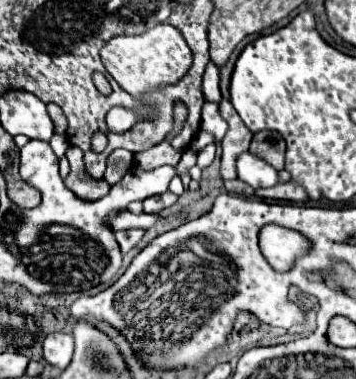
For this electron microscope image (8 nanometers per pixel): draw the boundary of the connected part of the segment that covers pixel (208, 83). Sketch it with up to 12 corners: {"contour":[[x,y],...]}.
{"contour":[[210,61],[202,79],[204,101],[220,103],[218,67]]}

